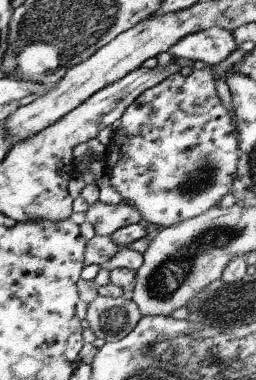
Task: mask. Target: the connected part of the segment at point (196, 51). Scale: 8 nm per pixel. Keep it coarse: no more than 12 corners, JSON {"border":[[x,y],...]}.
{"border":[[209,27],[167,52],[215,65],[238,48],[230,30]]}

